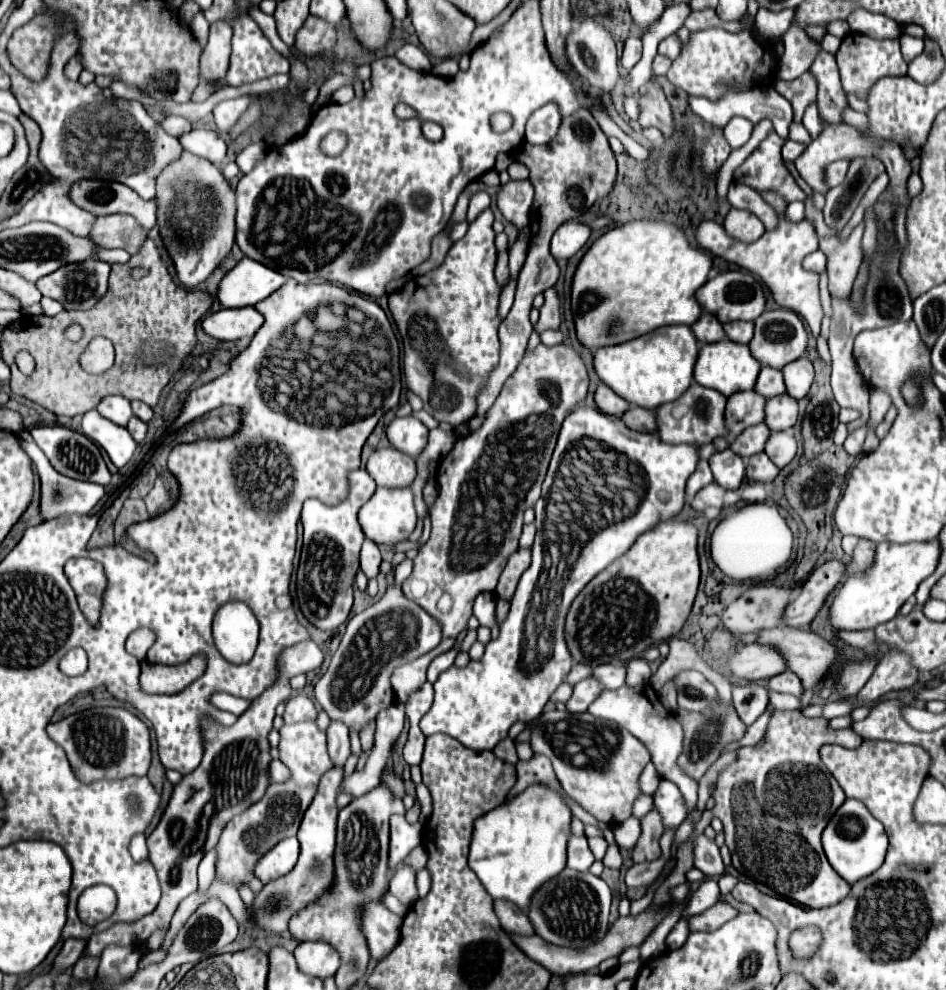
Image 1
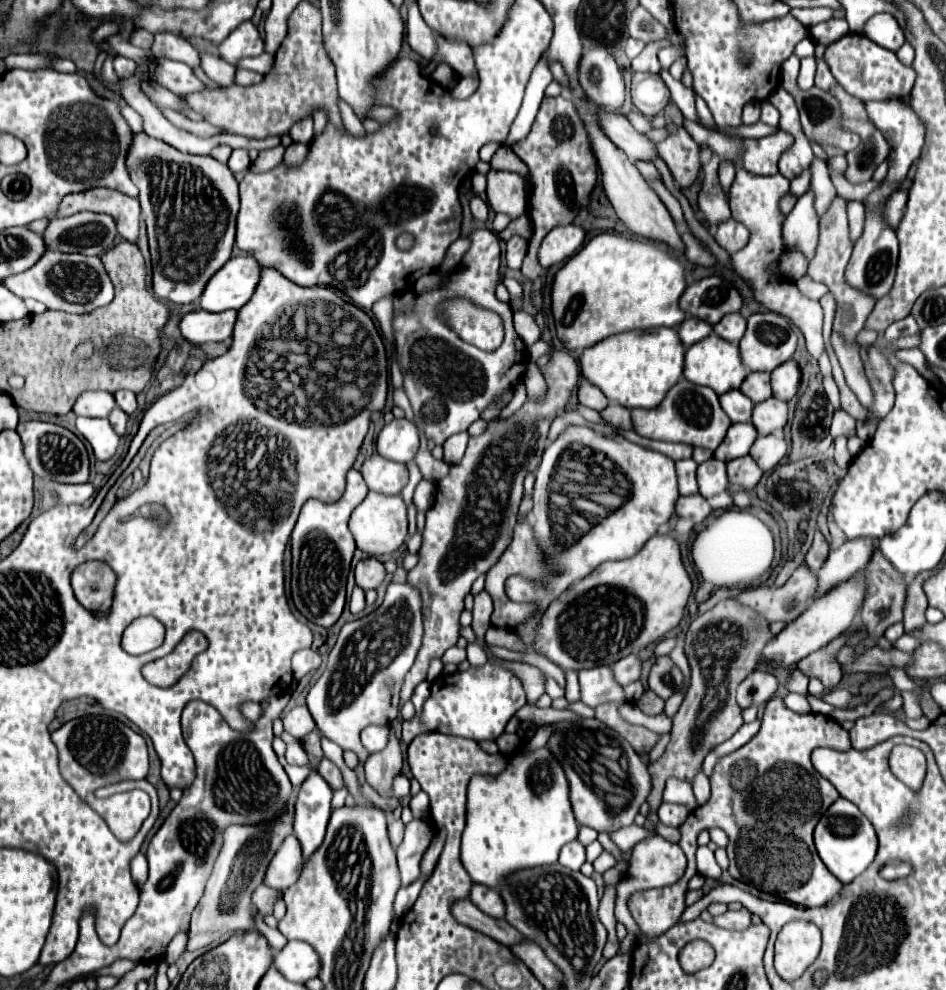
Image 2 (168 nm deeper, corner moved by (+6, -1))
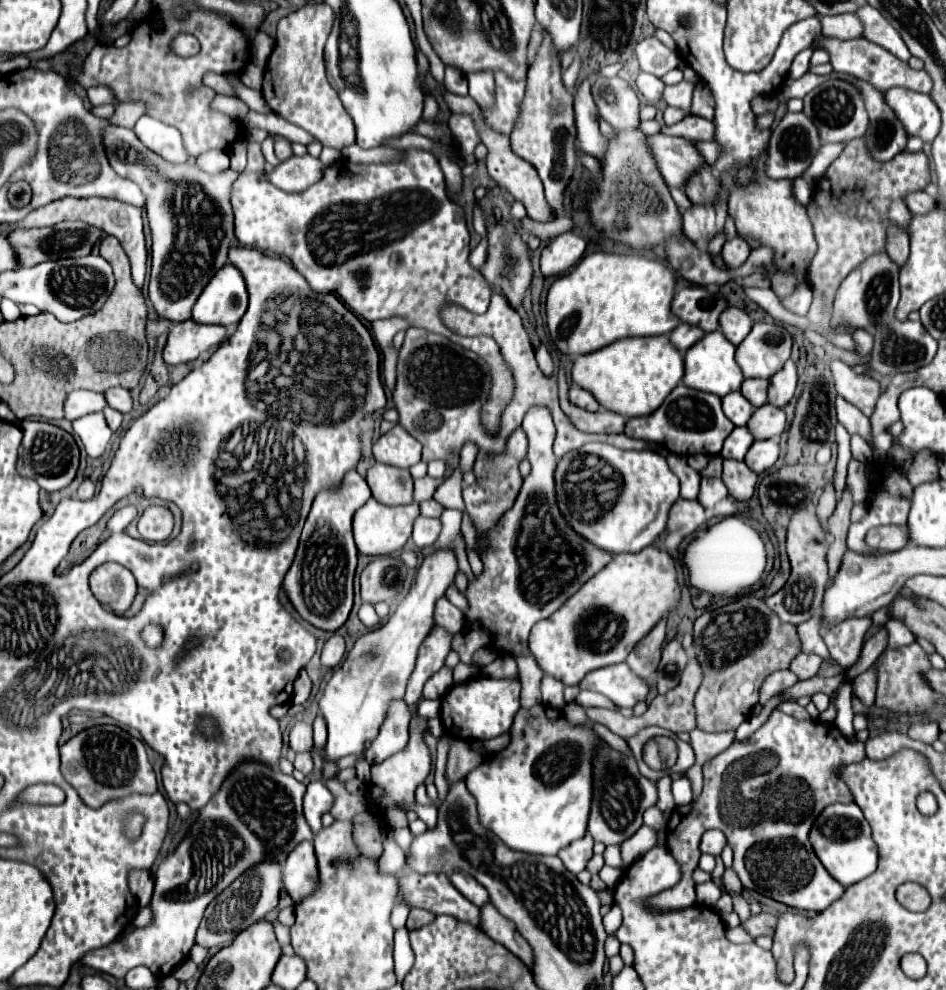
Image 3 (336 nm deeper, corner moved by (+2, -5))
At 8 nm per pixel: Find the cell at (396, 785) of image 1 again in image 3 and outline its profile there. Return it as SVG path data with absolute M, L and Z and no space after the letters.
M404 700L400 704L392 704L392 712L388 714L388 720L382 724L380 734L372 742L372 746L366 750L366 760L370 764L380 764L382 760L394 756L396 752L404 750L404 744L408 744L408 730L410 730L410 712Z

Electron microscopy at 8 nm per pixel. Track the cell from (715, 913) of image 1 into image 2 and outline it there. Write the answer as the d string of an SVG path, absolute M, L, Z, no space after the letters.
M746 908L736 910L736 912L728 910L726 914L716 916L714 924L720 926L720 928L728 928L728 930L744 930L744 928L748 928L752 924L752 914Z

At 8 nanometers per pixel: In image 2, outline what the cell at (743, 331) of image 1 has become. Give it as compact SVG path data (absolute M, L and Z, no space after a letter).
M738 312L728 314L718 324L714 324L714 332L732 344L738 344L746 332L746 318Z

